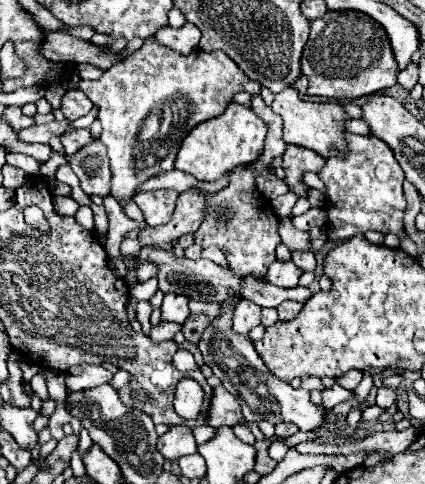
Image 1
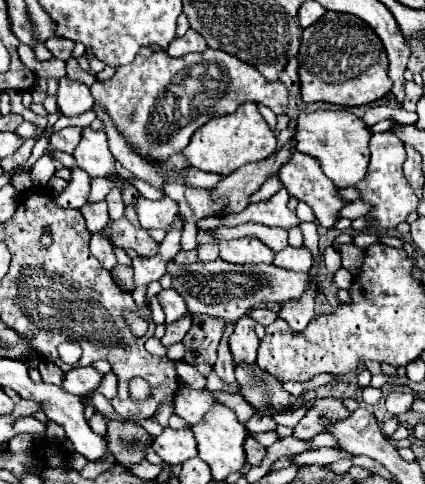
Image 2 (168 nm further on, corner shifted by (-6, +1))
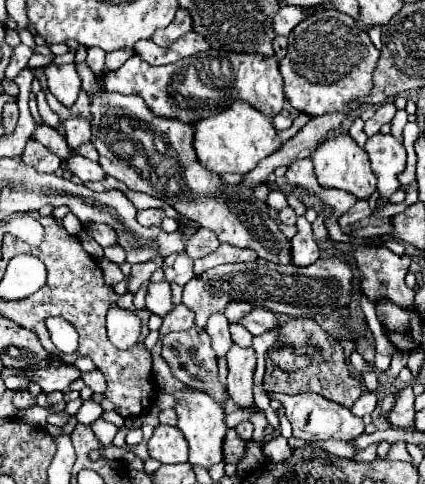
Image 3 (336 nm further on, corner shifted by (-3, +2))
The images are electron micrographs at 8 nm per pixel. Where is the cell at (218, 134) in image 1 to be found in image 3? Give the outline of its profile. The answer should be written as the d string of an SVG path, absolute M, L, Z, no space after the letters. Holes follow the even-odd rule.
M236 102L228 110L200 120L194 124L194 152L198 162L216 172L236 172L246 174L250 172L262 158L270 156L274 150L278 150L282 142L276 142L276 130L268 118L264 118L254 106L248 106L246 102Z

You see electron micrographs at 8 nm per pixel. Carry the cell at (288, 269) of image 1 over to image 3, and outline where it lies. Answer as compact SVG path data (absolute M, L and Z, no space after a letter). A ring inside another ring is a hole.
M300 216L296 226L298 226L298 234L294 238L290 238L292 264L310 266L320 258L320 248L312 238L312 224L304 216Z

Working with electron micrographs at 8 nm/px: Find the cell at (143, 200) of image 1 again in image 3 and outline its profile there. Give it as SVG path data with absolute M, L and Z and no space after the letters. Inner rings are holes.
M150 208L150 210L142 210L142 212L138 212L136 220L138 220L138 224L152 228L152 226L160 226L162 220L164 220L164 216L166 216L166 214L164 214L162 208Z

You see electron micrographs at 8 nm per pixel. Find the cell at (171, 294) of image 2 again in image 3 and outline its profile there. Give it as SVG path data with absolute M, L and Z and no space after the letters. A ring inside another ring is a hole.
M150 282L148 284L146 308L158 316L166 316L168 312L172 312L174 304L172 304L172 290L170 290L168 282L158 282L158 284Z

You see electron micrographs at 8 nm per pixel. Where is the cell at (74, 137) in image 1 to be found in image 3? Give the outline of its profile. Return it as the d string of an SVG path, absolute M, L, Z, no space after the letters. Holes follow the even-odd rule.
M44 124L44 126L38 126L38 128L34 130L32 138L38 140L40 144L44 144L44 146L46 146L50 152L54 152L60 160L68 158L68 154L70 154L68 144L64 142L64 134L58 132L56 128L50 128L50 126L46 126L46 124Z

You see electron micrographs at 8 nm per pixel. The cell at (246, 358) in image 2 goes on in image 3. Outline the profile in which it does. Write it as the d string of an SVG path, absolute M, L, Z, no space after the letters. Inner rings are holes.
M232 342L228 352L228 392L238 406L250 408L254 404L252 398L252 376L256 370L256 350L242 348Z

